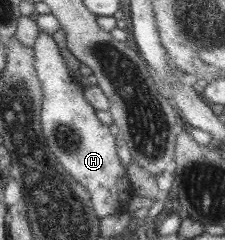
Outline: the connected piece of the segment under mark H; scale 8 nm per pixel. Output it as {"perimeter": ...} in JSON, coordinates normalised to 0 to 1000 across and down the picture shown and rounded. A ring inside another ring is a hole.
{"perimeter":[[[173,133],[164,163],[142,196],[151,225],[151,288],[164,333],[187,371],[187,438],[178,483],[178,521],[191,571],[209,592],[209,613],[249,654],[289,713],[307,717],[307,733],[347,767],[378,783],[378,800],[396,804],[404,871],[436,908],[476,896],[564,883],[564,850],[573,846],[591,792],[569,754],[560,704],[538,688],[524,663],[511,608],[511,571],[484,546],[484,525],[449,513],[422,483],[422,458],[378,417],[369,371],[351,338],[324,317],[307,321],[293,263],[262,221],[253,188],[213,142]]]}

